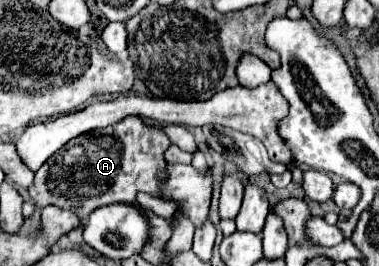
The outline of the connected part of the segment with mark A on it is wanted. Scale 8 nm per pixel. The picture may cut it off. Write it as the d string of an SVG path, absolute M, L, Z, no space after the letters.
M127 116L113 126L91 130L67 142L63 150L55 152L35 172L35 184L29 188L29 194L39 208L53 204L77 212L81 220L87 220L99 206L135 202L137 190L159 196L157 182L163 176L163 152L169 144L169 138L161 130L147 128L139 116Z

